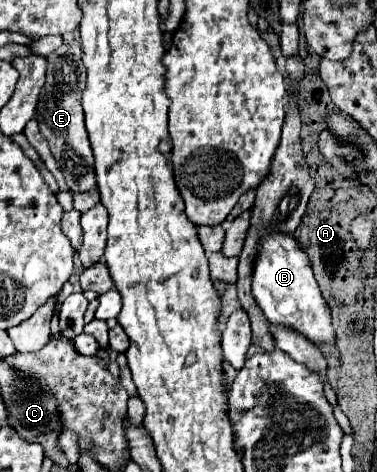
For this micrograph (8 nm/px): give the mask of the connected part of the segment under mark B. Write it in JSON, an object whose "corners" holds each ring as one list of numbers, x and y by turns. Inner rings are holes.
{"corners":[[274,233,266,237,262,243,264,245,260,245,260,251,254,263,252,295,256,297,256,303,260,305,268,321,284,327,292,327,296,333,308,337,308,341,312,341,318,347,324,347,324,345,334,347,336,335,332,325,332,313,326,299,320,293,320,287,314,279,306,253,298,247,292,235]]}

